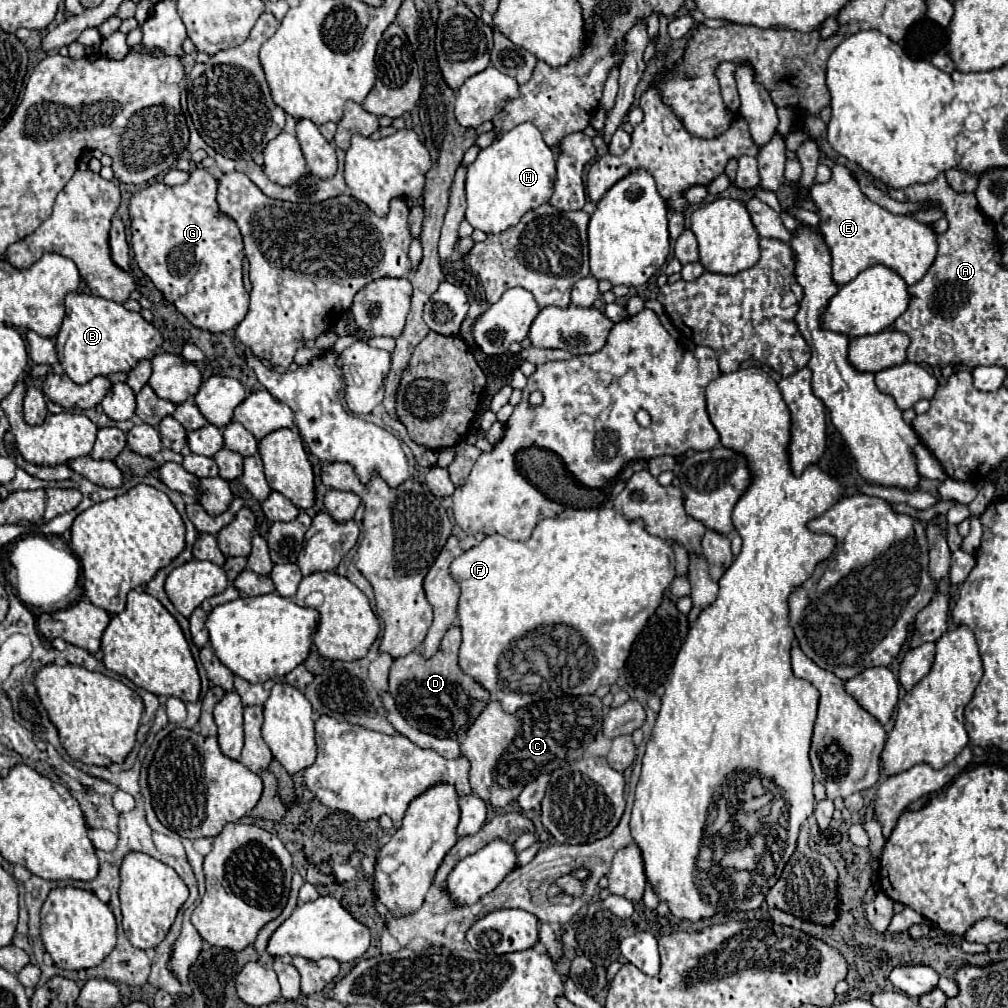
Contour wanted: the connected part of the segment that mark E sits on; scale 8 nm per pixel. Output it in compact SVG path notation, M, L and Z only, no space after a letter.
M833 165L833 177L831 181L819 185L815 183L809 191L811 201L817 205L819 209L819 225L817 231L823 235L823 241L829 245L829 253L833 259L833 281L837 285L845 285L849 281L853 281L863 269L873 267L873 265L885 265L889 269L893 269L899 277L903 277L903 281L907 285L913 285L915 281L921 281L923 275L927 273L927 269L931 267L931 263L935 261L935 253L937 253L937 235L931 227L917 223L915 219L907 217L907 215L893 215L889 211L885 211L883 207L871 203L859 189L857 181L853 179L851 171L845 165Z

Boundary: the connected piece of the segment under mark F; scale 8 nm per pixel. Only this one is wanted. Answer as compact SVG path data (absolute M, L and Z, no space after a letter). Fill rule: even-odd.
M567 507L561 515L543 519L529 541L511 541L503 535L487 535L479 545L471 547L469 551L463 551L453 563L451 563L451 577L461 589L459 597L459 629L463 635L461 649L459 649L459 667L463 673L479 681L483 689L491 693L493 699L497 699L507 713L515 713L519 707L529 705L531 701L543 701L543 697L565 697L565 695L593 695L597 687L601 685L613 685L625 667L625 661L629 657L631 645L645 627L647 619L655 613L655 609L661 603L663 591L671 585L675 579L675 553L673 547L653 537L645 531L641 521L627 521L619 511L613 507L599 507L599 509L573 509Z

